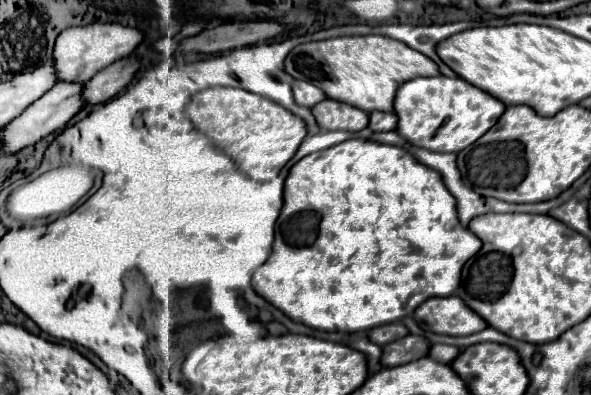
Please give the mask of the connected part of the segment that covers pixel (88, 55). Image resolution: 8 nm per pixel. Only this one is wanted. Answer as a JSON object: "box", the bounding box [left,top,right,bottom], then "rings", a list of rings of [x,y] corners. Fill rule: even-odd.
{"box":[54,22,142,82],"rings":[[[94,22],[88,26],[74,26],[60,32],[54,42],[54,70],[56,82],[86,82],[102,68],[110,66],[116,60],[122,60],[134,52],[134,48],[142,42],[142,32],[136,28],[128,28],[122,24],[102,24]]]}

